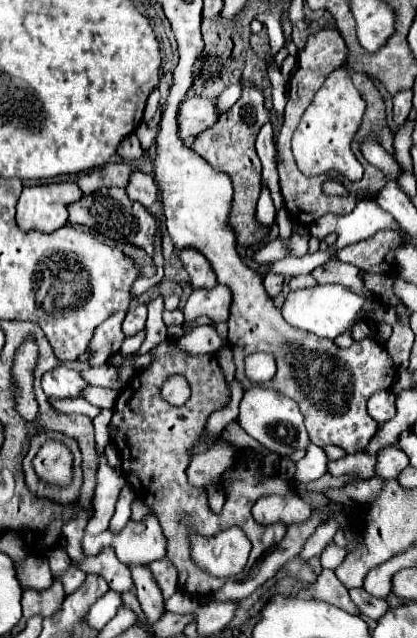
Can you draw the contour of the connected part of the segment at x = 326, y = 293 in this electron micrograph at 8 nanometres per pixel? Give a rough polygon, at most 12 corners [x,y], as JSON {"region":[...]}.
{"region":[[342,285],[290,291],[282,315],[290,325],[336,339],[368,311],[394,325],[396,311]]}

